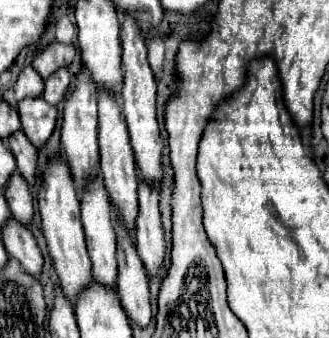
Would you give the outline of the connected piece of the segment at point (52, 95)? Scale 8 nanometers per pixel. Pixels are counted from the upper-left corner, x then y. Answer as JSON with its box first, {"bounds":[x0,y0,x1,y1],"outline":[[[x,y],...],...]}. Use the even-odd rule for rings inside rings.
{"bounds":[43,68,69,106],"outline":[[[61,68],[61,72],[53,72],[53,76],[49,76],[49,80],[45,80],[43,98],[49,104],[57,106],[63,100],[67,86],[69,86],[69,72],[67,72],[67,68]]]}

